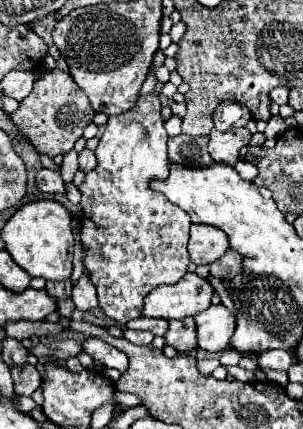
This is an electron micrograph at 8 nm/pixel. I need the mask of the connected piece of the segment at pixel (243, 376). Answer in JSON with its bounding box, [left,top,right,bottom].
[225,366,255,382]

